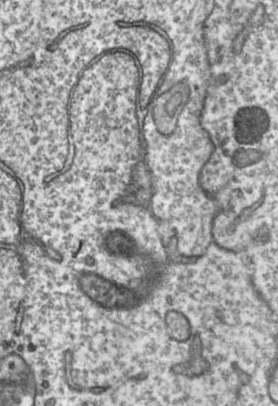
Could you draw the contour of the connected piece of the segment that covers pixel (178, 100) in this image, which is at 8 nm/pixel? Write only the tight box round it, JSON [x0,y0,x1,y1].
[150,83,187,135]

